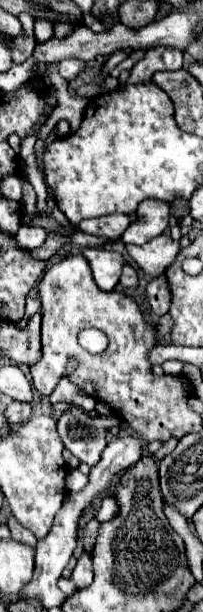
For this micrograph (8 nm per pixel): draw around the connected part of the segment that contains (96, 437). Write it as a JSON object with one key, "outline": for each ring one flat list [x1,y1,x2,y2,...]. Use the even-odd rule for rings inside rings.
{"outline":[[71,405,57,421,59,437,81,463,87,463,89,467,97,465,101,459,101,453,107,445,107,431,109,427,117,425,117,417,101,417,101,415,89,415,81,407]]}

